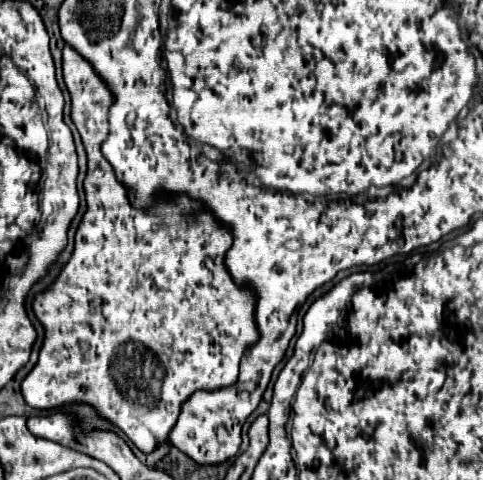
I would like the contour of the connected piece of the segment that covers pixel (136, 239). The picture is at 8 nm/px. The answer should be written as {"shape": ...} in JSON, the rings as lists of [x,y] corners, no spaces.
{"shape":[[[66,45],[62,59],[64,59],[64,83],[66,83],[66,87],[70,91],[70,97],[72,97],[72,121],[74,121],[74,125],[76,125],[76,129],[82,137],[82,143],[86,147],[86,153],[88,153],[88,175],[84,179],[84,193],[86,193],[88,209],[86,209],[82,221],[78,225],[72,257],[62,267],[56,281],[46,291],[36,293],[34,299],[32,299],[32,311],[44,327],[44,343],[40,347],[38,363],[34,365],[34,369],[22,381],[22,397],[34,409],[50,409],[50,407],[58,407],[58,405],[66,405],[66,403],[88,403],[98,413],[98,417],[102,417],[102,419],[110,421],[112,425],[116,425],[118,429],[122,429],[126,433],[126,437],[142,453],[152,453],[160,443],[168,441],[168,435],[170,435],[170,431],[176,425],[176,419],[180,415],[182,403],[194,391],[200,391],[200,389],[214,391],[214,389],[230,387],[238,381],[238,369],[240,369],[242,355],[260,339],[260,333],[258,333],[258,327],[256,327],[256,321],[254,321],[256,293],[248,285],[234,283],[232,275],[228,273],[228,269],[224,265],[226,251],[232,247],[232,241],[234,241],[234,235],[230,233],[232,229],[222,225],[222,221],[218,221],[196,199],[190,199],[188,195],[180,193],[178,197],[176,195],[158,197],[152,209],[132,207],[132,203],[128,199],[128,193],[126,193],[128,189],[120,181],[116,181],[112,165],[106,161],[106,157],[100,151],[100,145],[108,137],[108,109],[114,101],[114,95],[108,89],[108,85],[104,83],[104,79],[94,71],[90,61],[86,61],[74,47]]]}

